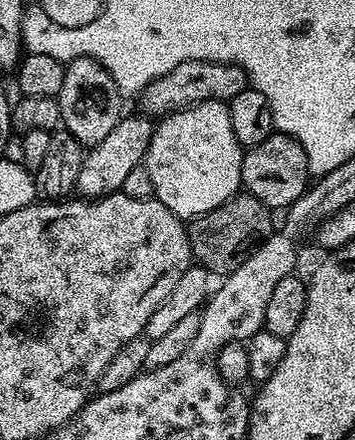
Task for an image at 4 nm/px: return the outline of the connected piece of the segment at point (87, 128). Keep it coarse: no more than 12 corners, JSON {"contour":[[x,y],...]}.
{"contour":[[96,60],[65,63],[61,125],[83,148],[124,117],[124,95]]}

